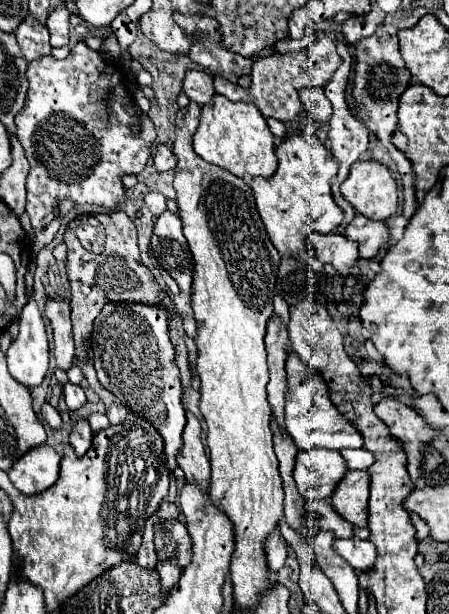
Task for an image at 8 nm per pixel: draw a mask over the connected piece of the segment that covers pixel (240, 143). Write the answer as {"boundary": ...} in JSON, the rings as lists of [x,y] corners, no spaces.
{"boundary":[[[223,94],[213,96],[213,104],[201,108],[199,128],[193,136],[193,150],[209,164],[221,166],[237,176],[273,176],[277,170],[275,136],[271,134],[265,116],[249,102],[231,102]]]}

